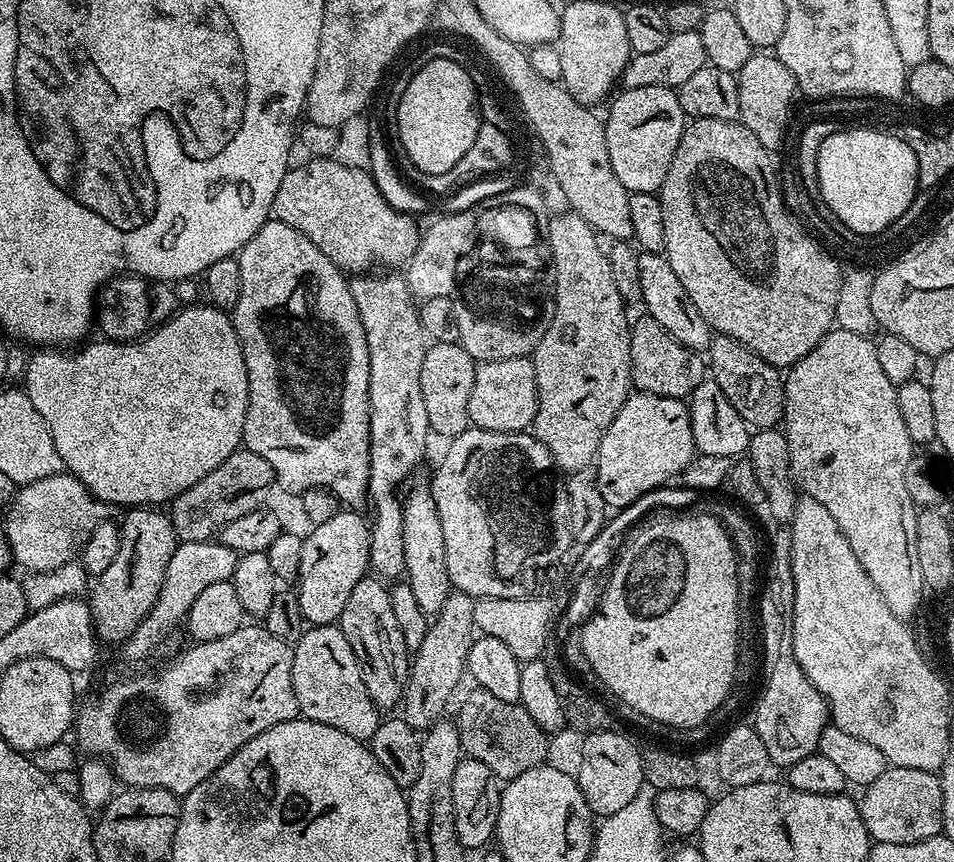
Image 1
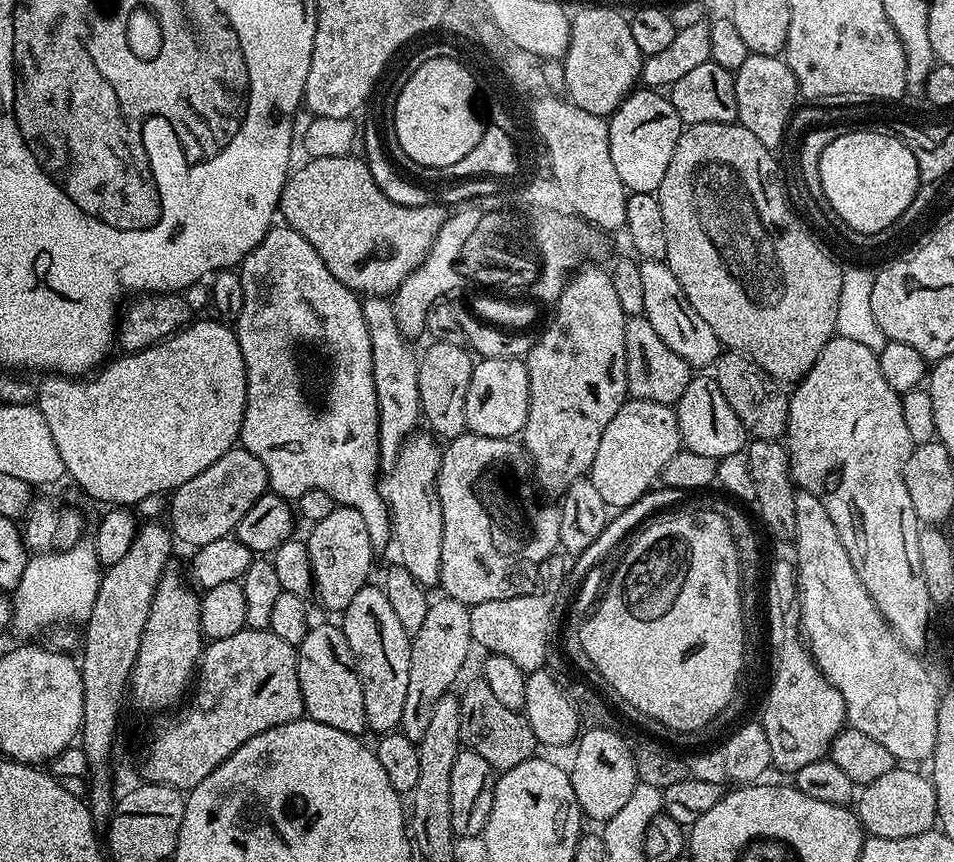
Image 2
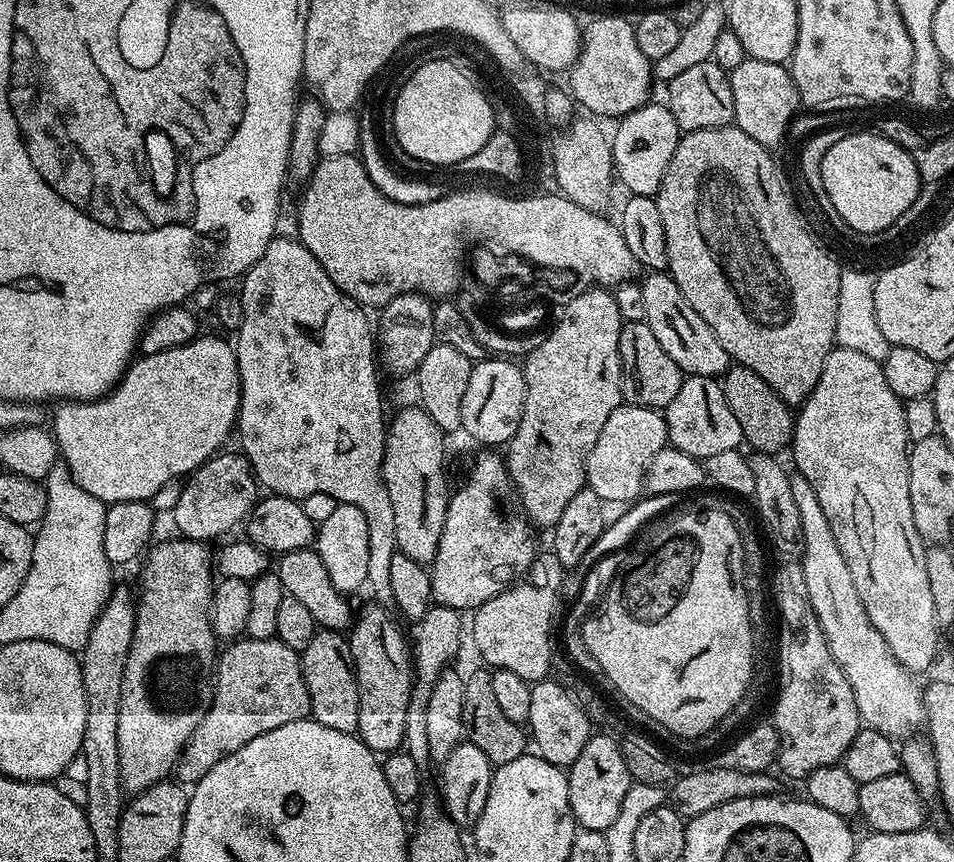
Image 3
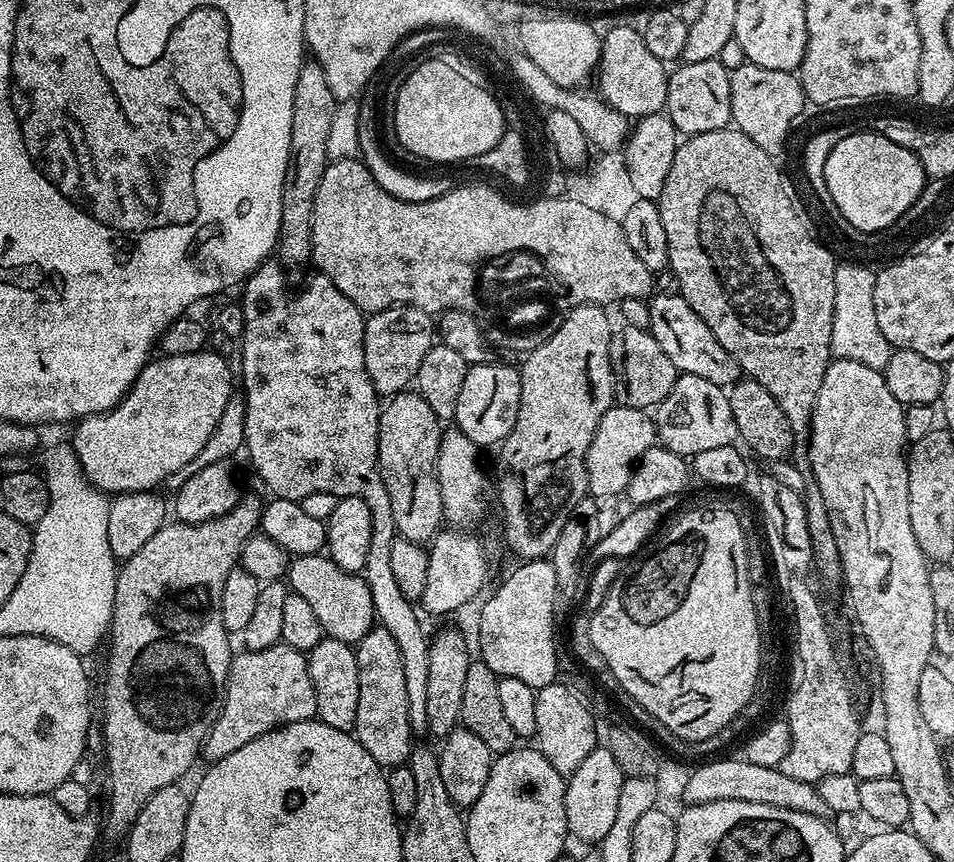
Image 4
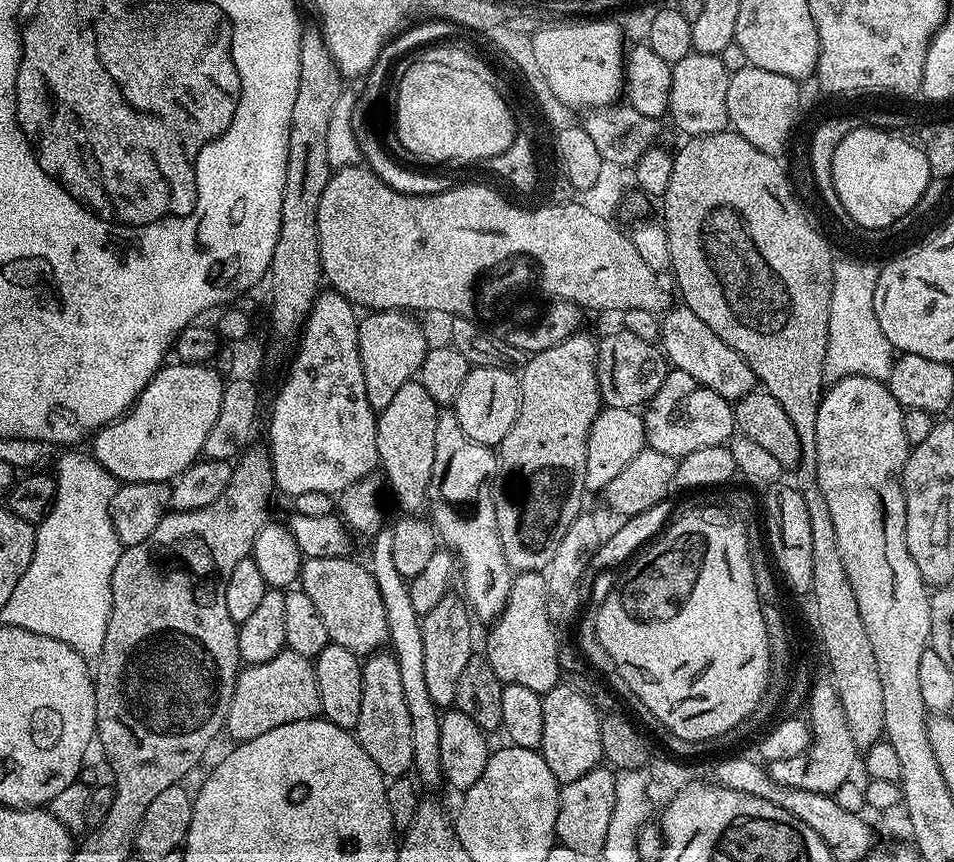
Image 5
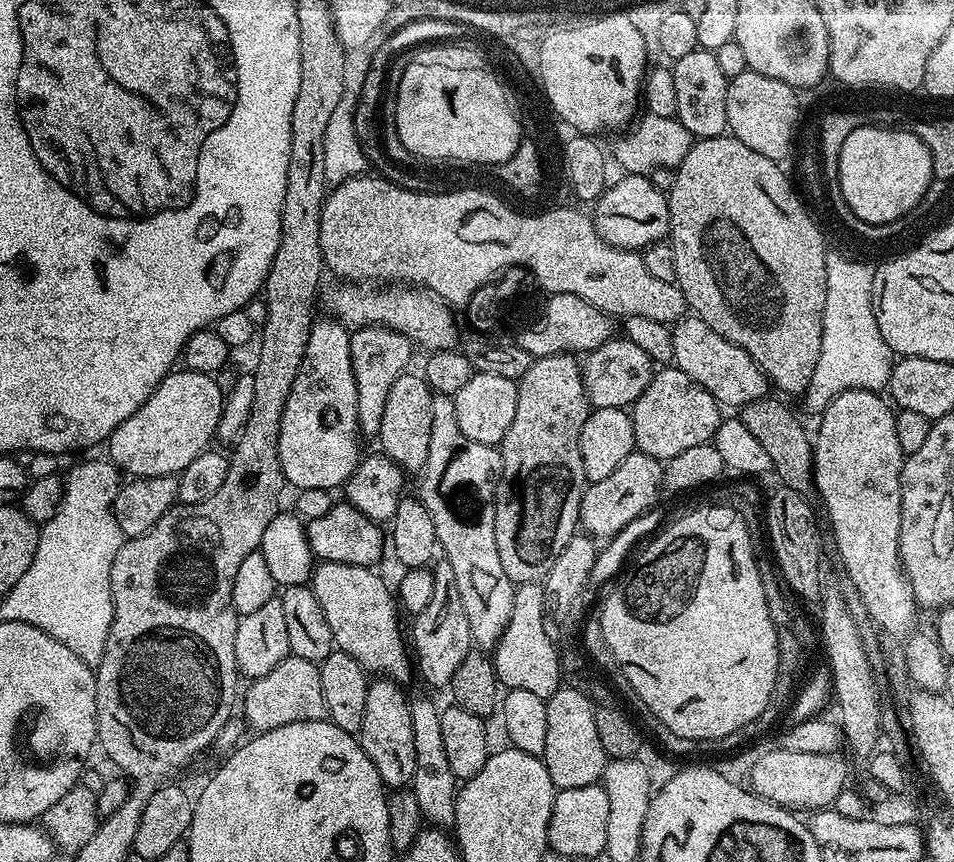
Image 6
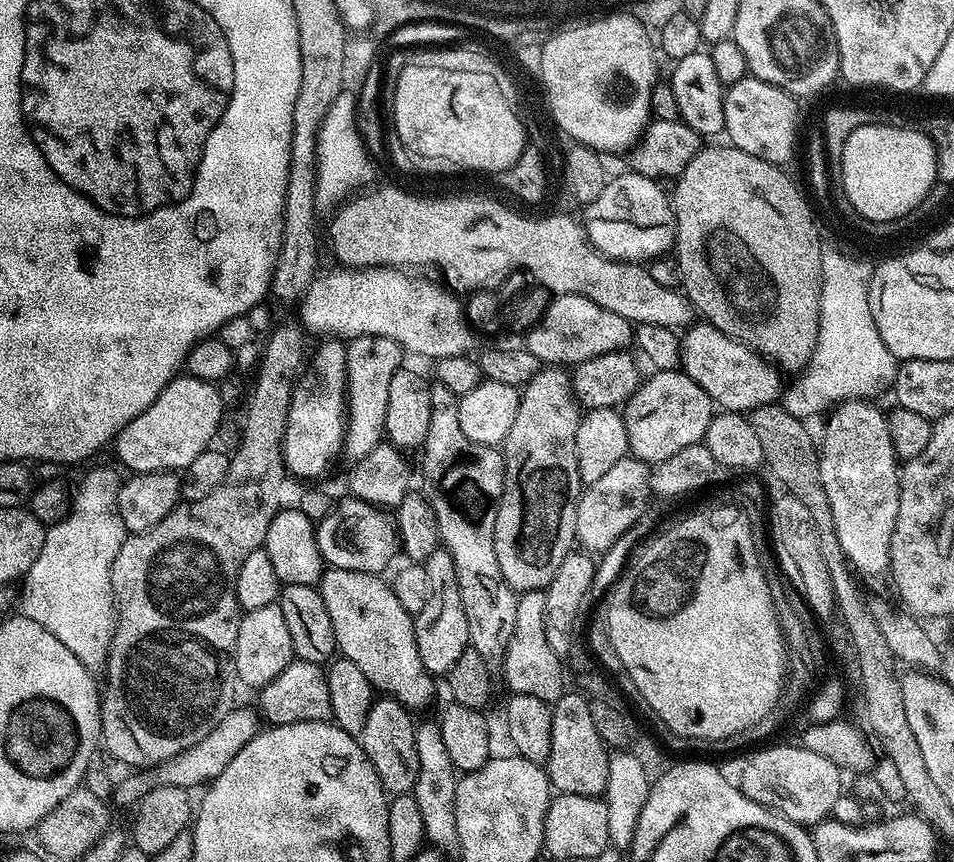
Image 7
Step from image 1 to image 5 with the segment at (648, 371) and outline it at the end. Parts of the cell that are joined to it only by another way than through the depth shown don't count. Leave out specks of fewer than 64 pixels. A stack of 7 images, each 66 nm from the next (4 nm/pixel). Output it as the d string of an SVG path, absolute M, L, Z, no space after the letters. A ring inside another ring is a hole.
M623 330L610 333L604 341L601 339L596 349L596 373L598 374L600 398L609 408L631 408L636 410L647 405L648 401L654 398L654 394L658 394L658 389L667 378L669 371L670 365L663 351L653 341L643 340L636 337L635 334Z

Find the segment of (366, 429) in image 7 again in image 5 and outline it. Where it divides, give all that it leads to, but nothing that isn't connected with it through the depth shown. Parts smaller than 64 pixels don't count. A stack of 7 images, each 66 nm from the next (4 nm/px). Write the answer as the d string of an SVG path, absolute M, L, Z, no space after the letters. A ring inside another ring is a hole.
M404 310L391 312L369 311L368 316L358 323L358 358L362 362L362 378L366 378L366 398L370 402L373 412L379 413L386 410L386 405L393 400L394 394L398 394L399 388L406 386L408 380L413 379L419 373L422 362L426 358L430 347L428 336L424 328L419 324L415 315Z

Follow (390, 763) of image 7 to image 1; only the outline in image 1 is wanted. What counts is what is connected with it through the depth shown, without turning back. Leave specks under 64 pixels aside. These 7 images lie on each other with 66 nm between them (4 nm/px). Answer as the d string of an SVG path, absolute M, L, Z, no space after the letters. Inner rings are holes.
M372 574L363 576L350 593L346 610L342 610L338 621L342 634L346 634L346 642L350 642L350 650L354 650L354 658L358 658L366 694L370 694L381 710L395 704L397 707L403 701L410 667L410 649L402 642L402 630L398 630L398 621L394 619L388 590L389 585L383 579Z

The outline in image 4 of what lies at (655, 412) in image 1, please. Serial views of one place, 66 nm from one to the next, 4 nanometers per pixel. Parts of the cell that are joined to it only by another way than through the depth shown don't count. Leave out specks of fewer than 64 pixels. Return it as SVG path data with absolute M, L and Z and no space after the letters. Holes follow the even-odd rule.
M623 406L608 408L606 414L602 414L602 422L598 422L598 430L594 430L590 450L584 459L589 493L596 498L627 493L633 468L642 454L646 454L646 450L656 443L656 425L645 409Z

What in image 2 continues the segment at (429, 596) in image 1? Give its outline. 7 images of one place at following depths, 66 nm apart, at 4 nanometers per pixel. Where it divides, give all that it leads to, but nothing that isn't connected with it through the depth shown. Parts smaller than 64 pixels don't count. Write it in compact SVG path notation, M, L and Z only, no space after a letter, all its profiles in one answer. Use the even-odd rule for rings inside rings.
M420 435L409 436L398 450L394 466L383 477L382 491L392 515L392 539L394 548L400 551L399 563L414 574L425 590L432 590L440 583L442 566L442 506L436 489L442 448L437 437Z

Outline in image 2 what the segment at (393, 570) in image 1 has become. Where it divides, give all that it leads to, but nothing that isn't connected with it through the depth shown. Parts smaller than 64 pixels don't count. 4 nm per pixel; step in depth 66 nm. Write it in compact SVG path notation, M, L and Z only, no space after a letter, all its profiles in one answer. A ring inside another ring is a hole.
M370 296L363 301L366 326L370 330L370 354L372 355L372 377L378 400L378 442L380 443L380 463L385 469L392 468L398 458L398 450L405 440L417 431L416 423L422 420L420 399L418 398L417 353L412 353L409 337L398 330L394 322L391 299Z

